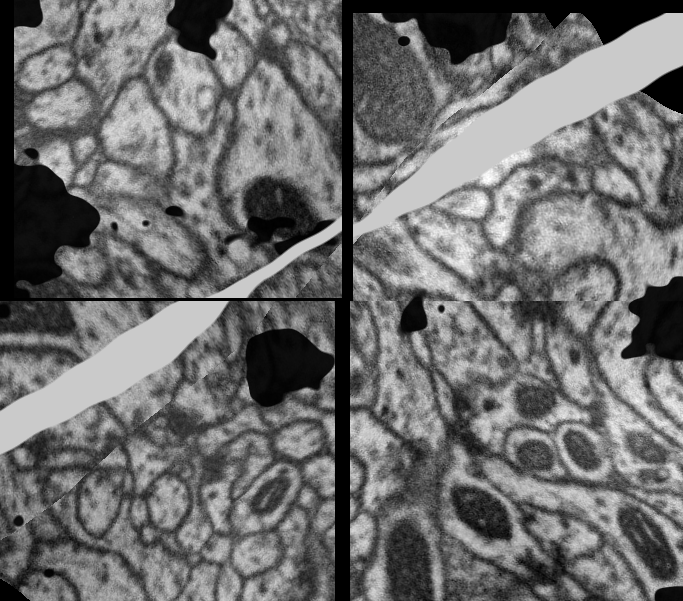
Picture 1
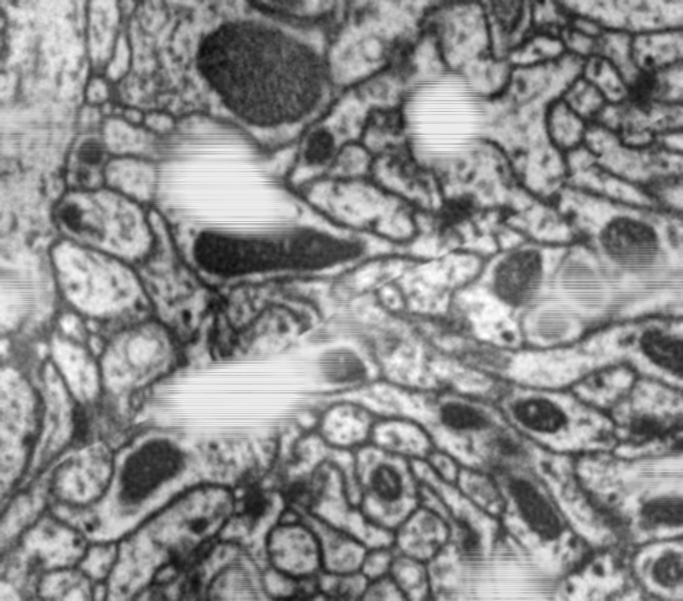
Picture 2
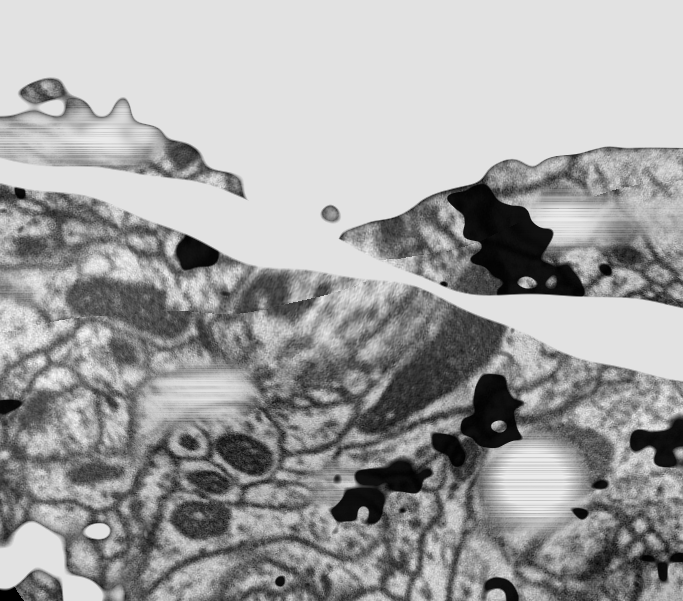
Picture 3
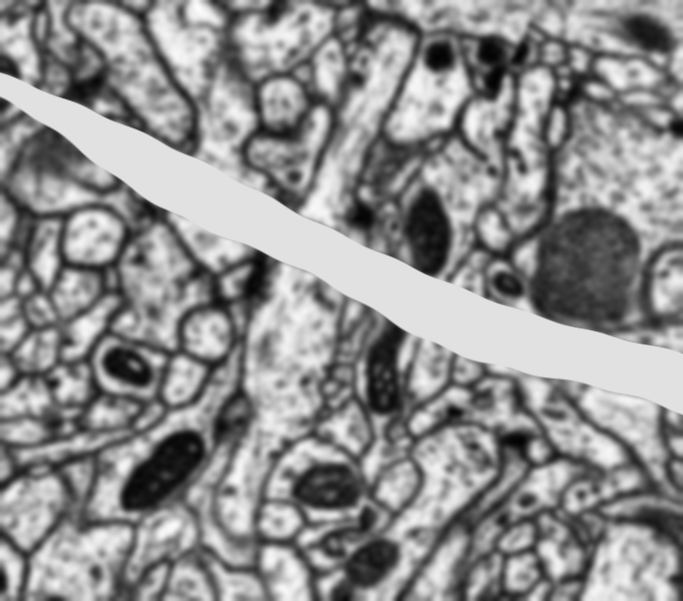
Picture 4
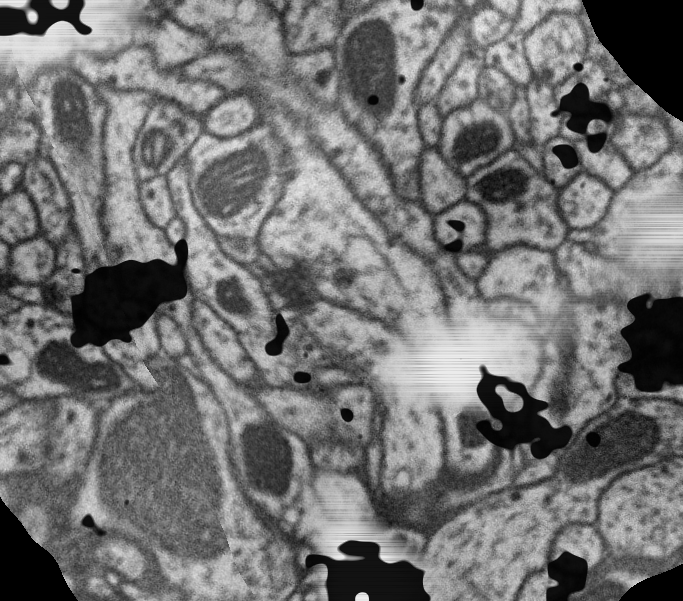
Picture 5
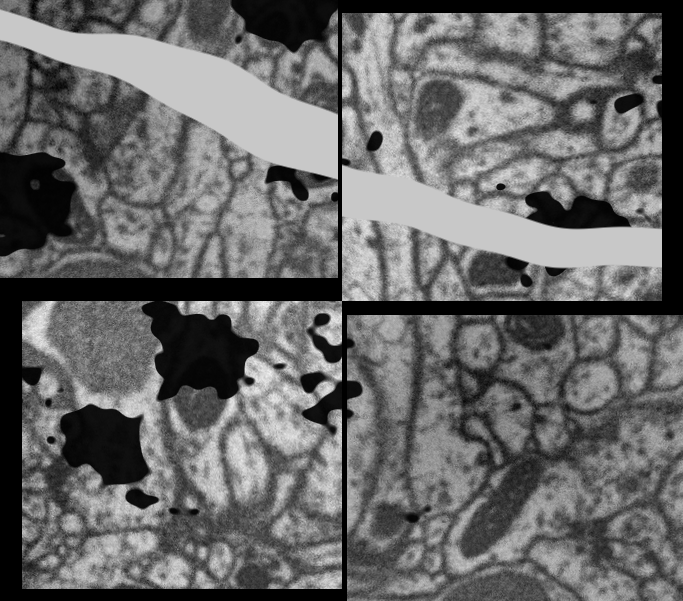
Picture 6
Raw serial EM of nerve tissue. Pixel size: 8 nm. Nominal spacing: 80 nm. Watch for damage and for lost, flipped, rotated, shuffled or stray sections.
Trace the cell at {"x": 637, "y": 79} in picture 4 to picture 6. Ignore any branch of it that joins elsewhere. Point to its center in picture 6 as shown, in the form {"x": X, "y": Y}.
{"x": 176, "y": 572}

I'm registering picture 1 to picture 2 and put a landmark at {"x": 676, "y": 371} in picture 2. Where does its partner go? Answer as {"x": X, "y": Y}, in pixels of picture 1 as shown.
{"x": 643, "y": 551}

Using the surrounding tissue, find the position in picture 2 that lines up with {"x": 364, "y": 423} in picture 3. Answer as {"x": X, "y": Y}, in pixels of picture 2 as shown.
{"x": 365, "y": 255}

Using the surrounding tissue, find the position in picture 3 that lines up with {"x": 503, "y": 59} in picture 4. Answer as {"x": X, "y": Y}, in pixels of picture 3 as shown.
{"x": 628, "y": 240}

